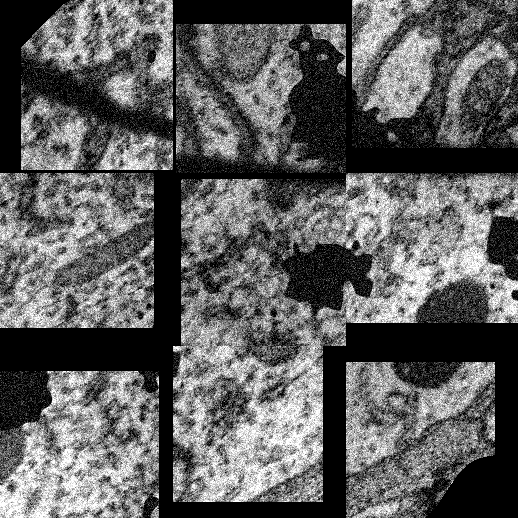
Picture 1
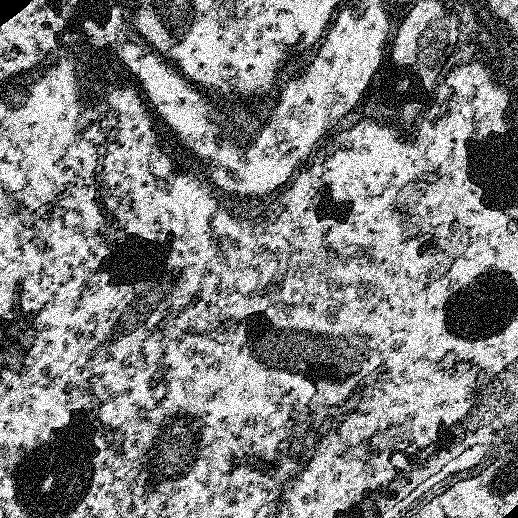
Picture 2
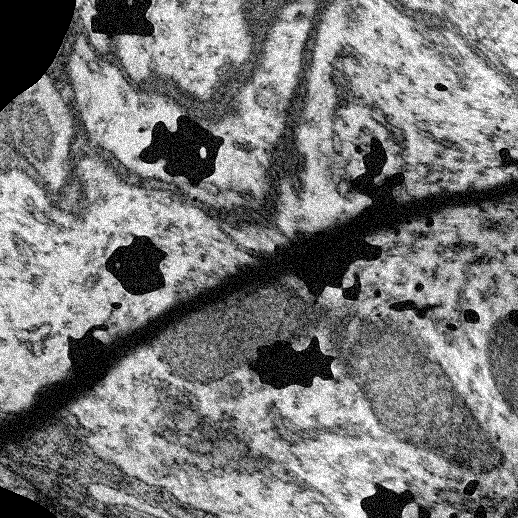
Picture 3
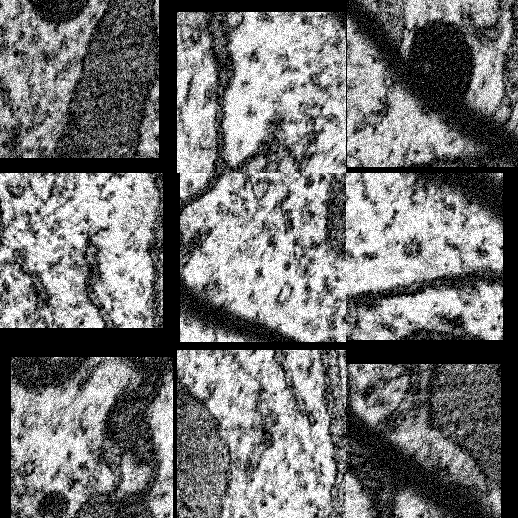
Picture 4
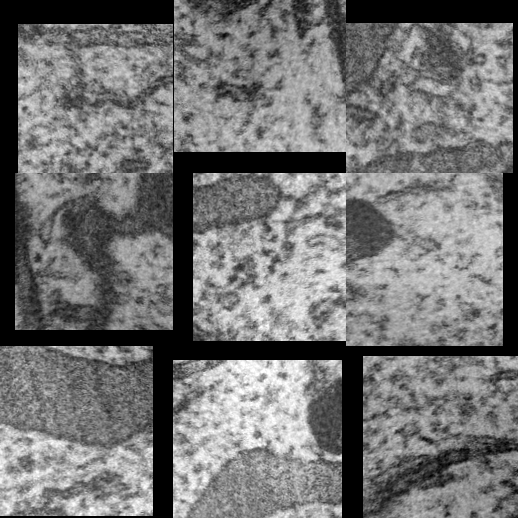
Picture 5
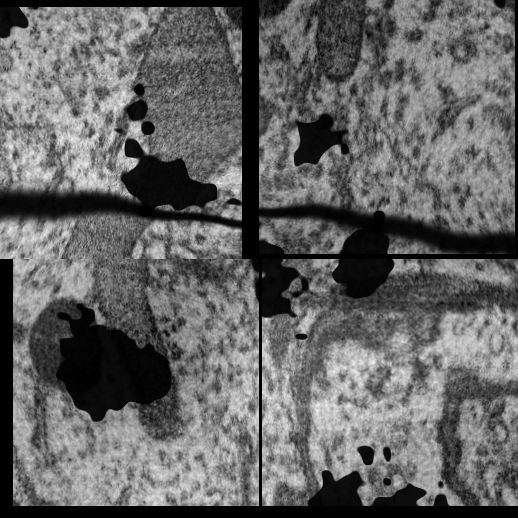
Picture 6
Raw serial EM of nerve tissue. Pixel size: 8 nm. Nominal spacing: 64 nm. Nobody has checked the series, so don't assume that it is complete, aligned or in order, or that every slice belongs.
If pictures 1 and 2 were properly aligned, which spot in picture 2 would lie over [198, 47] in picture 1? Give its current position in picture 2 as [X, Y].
[132, 31]

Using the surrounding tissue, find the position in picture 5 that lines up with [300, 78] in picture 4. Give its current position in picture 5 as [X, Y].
[459, 390]

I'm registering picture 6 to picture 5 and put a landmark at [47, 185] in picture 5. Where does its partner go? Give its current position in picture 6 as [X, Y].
[392, 314]

